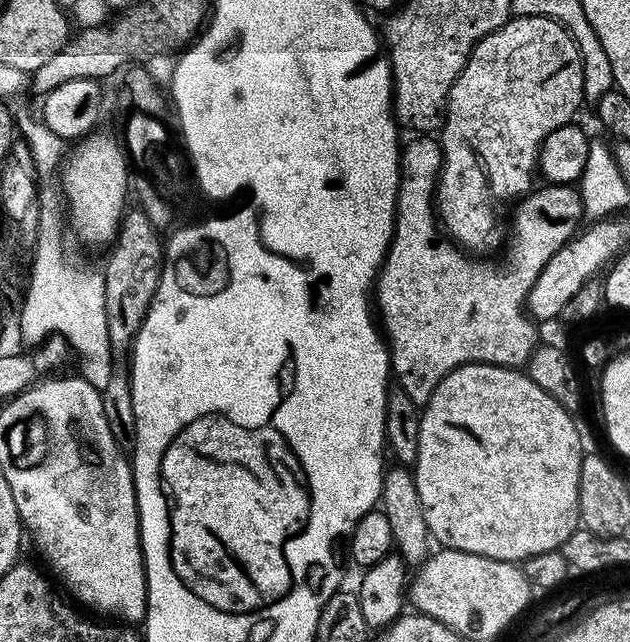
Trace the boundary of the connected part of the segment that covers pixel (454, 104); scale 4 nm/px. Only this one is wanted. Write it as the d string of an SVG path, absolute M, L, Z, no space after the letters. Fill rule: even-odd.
M510 18L474 46L462 74L458 74L450 90L448 107L438 132L444 167L440 169L434 204L443 231L459 247L472 254L492 254L488 252L494 251L499 244L501 247L506 236L505 229L504 232L500 229L504 203L519 201L533 191L532 172L534 176L544 140L563 124L577 119L576 111L585 103L583 81L582 54L574 38L550 18Z

